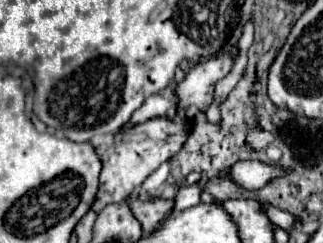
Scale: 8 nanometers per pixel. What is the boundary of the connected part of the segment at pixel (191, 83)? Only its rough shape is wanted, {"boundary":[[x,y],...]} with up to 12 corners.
{"boundary":[[230,53],[200,61],[174,89],[176,115],[204,113],[214,85],[230,73]]}

